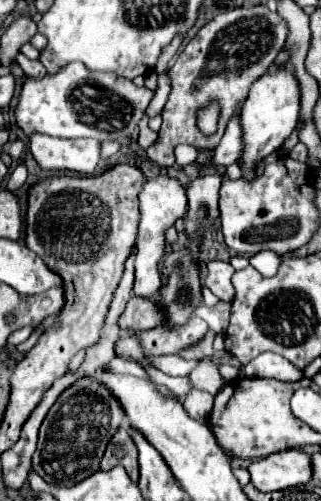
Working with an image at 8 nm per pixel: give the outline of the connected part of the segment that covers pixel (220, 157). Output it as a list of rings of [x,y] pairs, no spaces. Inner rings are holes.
[[[242,106],[237,107],[237,112],[233,115],[229,124],[226,126],[225,136],[221,140],[221,144],[215,148],[215,164],[219,168],[227,168],[229,164],[237,162],[239,156],[241,156],[241,148],[243,144],[239,142],[239,136],[241,136],[241,126],[239,126],[239,115],[238,112],[241,110]]]

